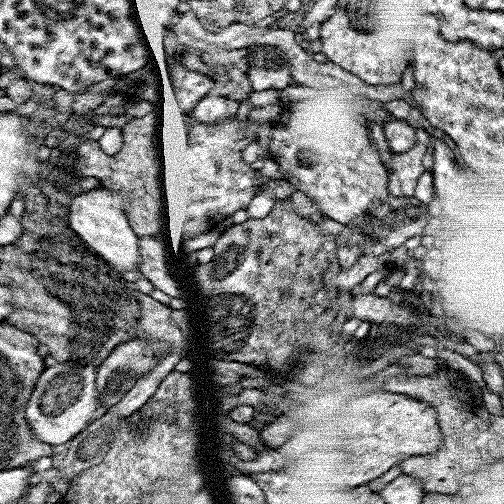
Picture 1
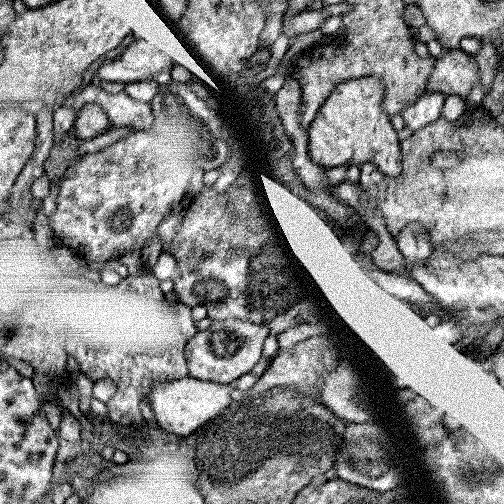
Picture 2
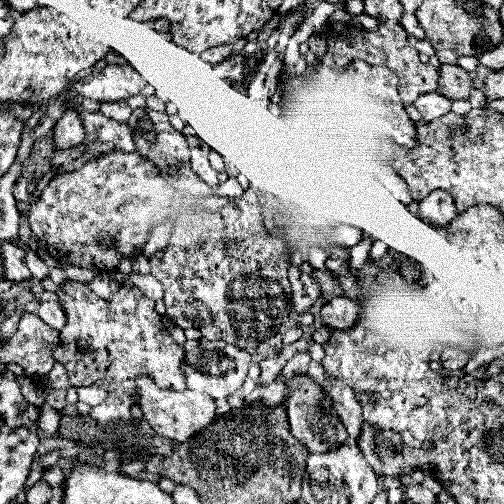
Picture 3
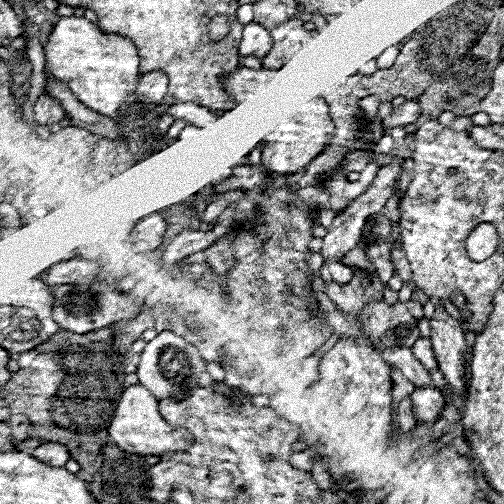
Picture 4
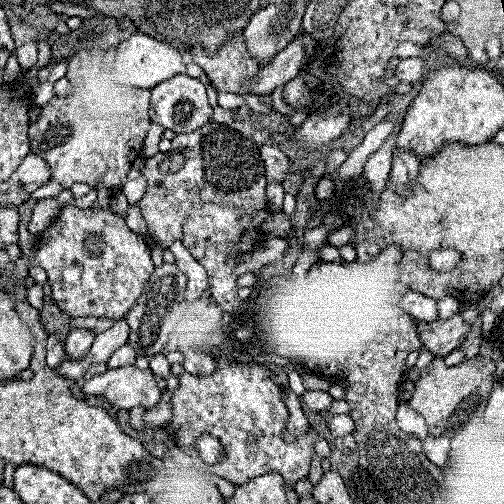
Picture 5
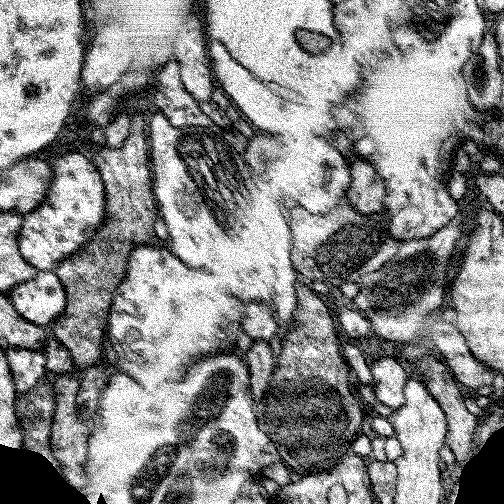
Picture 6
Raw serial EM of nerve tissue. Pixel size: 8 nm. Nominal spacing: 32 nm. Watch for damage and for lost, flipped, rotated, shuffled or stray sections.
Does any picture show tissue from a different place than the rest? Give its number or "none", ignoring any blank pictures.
6

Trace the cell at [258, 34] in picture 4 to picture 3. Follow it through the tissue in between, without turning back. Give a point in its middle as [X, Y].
[432, 105]

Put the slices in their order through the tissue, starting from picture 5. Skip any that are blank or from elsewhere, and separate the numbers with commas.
5, 2, 1, 3, 4

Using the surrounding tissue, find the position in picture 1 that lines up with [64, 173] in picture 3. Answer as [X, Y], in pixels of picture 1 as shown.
[364, 133]

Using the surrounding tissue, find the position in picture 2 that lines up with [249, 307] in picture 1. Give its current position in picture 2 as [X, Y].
[263, 246]

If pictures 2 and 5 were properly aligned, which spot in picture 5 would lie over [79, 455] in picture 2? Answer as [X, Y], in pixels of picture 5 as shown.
[34, 29]

